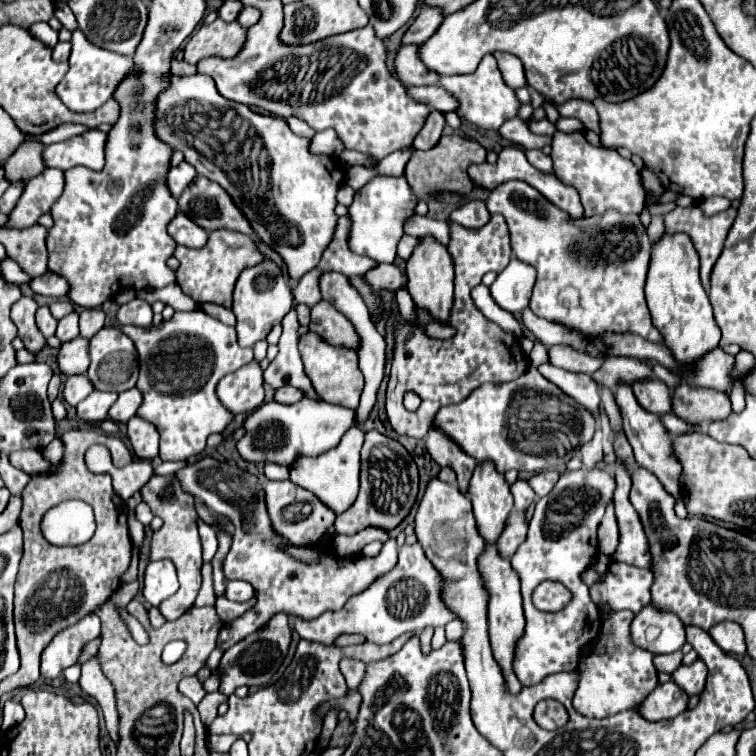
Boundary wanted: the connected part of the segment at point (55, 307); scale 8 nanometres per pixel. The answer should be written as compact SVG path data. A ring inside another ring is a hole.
M60 298L60 300L50 304L50 312L52 312L54 318L64 318L66 314L74 312L74 304L70 300L66 300L66 298Z

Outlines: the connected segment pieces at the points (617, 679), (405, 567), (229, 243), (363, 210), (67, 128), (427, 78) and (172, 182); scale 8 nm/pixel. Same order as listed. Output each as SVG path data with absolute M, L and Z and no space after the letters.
M602 612L604 626L600 628L596 644L586 644L580 650L578 662L578 688L574 692L574 710L588 718L606 718L618 712L636 708L656 686L658 674L652 664L652 654L634 648L630 644L630 622L634 618L632 612Z
M404 544L400 548L398 564L394 566L394 570L380 576L370 588L366 588L366 592L352 596L342 612L324 612L314 620L292 618L290 624L300 634L300 638L320 644L332 644L336 636L352 632L362 634L374 644L390 644L394 638L406 632L422 630L426 626L446 626L450 620L456 618L438 596L440 584L442 580L438 580L438 572L434 572L434 566L430 564L430 560L426 560L422 546Z
M210 232L208 244L200 250L178 246L174 250L174 256L180 260L180 268L176 270L176 282L180 284L182 292L188 294L198 304L214 302L220 306L230 308L232 304L232 290L242 270L248 266L256 266L264 260L264 256L258 252L254 240L250 236L242 236L238 232Z
M376 176L366 186L362 186L354 194L354 202L348 208L352 216L352 230L350 230L350 250L362 256L368 256L377 263L391 264L396 258L396 244L402 238L402 222L412 216L412 208L418 202L410 186L406 184L404 176Z
M66 123L60 125L58 128L43 134L42 136L26 136L25 140L38 140L42 142L45 146L52 143L62 142L68 140L76 135L80 135L85 131L89 130L86 126L82 124L72 124Z
M402 46L394 58L394 70L404 86L428 86L440 78L418 60L418 46Z
M180 162L178 166L170 168L166 174L166 186L172 192L174 198L178 198L182 194L182 190L196 178L194 168L190 168L188 162Z

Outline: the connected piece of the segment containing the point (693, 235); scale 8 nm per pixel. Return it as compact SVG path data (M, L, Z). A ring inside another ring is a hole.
M692 206L692 208L674 208L672 212L664 214L664 226L666 226L666 234L678 234L678 232L684 232L690 236L690 240L694 242L694 248L700 256L700 280L702 280L702 286L704 290L708 292L710 290L710 272L722 252L722 246L724 246L724 240L726 240L726 234L732 226L736 218L736 208L728 208L724 212L718 212L710 218L706 218L698 206Z

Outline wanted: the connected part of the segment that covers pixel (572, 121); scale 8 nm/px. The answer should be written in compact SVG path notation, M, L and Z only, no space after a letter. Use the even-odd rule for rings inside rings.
M558 118L556 128L562 132L574 132L574 130L584 130L584 124L576 118Z

